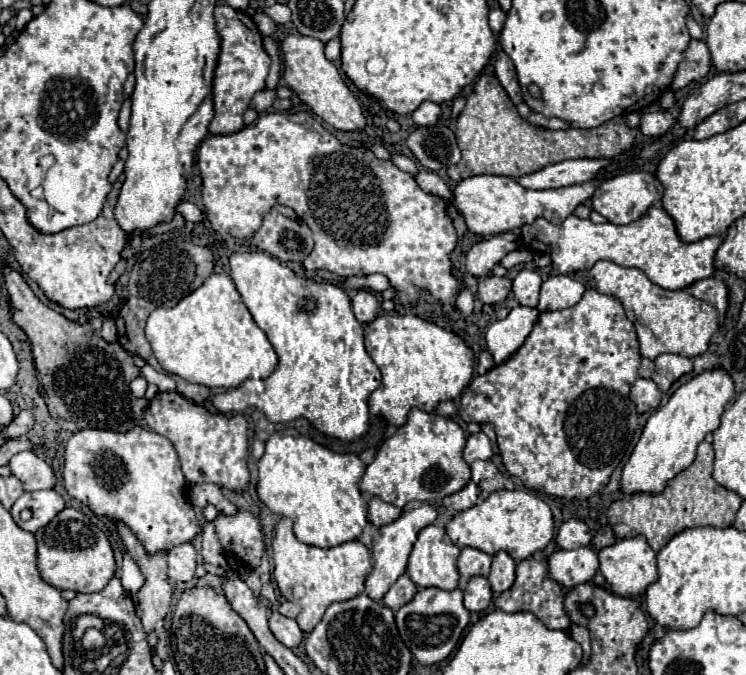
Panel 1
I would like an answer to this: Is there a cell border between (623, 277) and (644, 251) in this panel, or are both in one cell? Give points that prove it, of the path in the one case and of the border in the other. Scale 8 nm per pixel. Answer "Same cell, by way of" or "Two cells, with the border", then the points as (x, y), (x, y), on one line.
Two cells, with the border (587, 273), (596, 262), (609, 260), (620, 266), (639, 268), (654, 284), (671, 291), (683, 290), (700, 280), (705, 280), (719, 274)

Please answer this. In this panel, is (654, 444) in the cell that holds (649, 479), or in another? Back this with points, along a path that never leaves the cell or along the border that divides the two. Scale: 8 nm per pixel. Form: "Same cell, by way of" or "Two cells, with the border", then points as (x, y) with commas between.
Same cell, by way of (645, 478), (654, 459)

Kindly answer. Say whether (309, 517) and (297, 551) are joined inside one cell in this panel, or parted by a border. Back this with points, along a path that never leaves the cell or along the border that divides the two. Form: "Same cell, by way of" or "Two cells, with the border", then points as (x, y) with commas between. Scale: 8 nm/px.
Two cells, with the border (281, 517), (292, 519), (296, 538), (310, 546), (333, 548), (338, 546), (338, 544), (359, 539)

